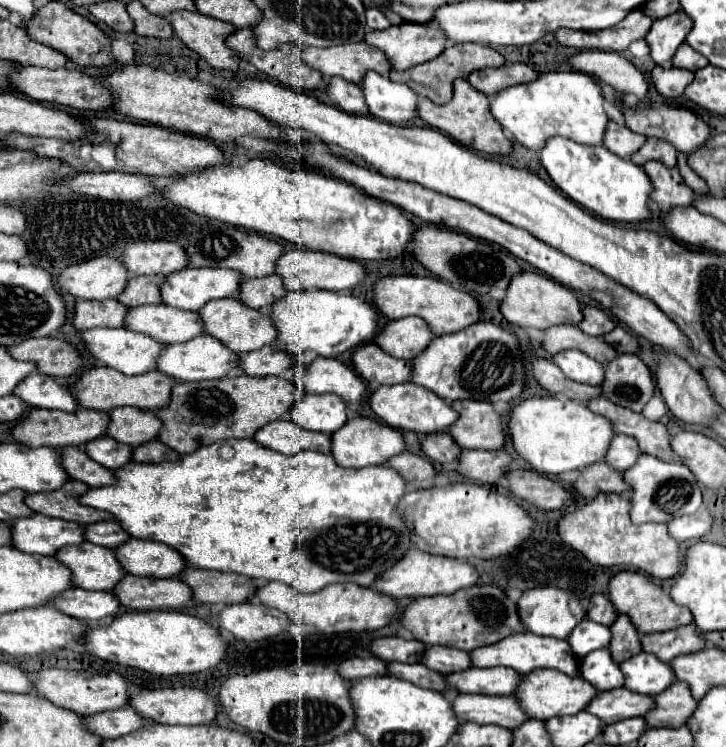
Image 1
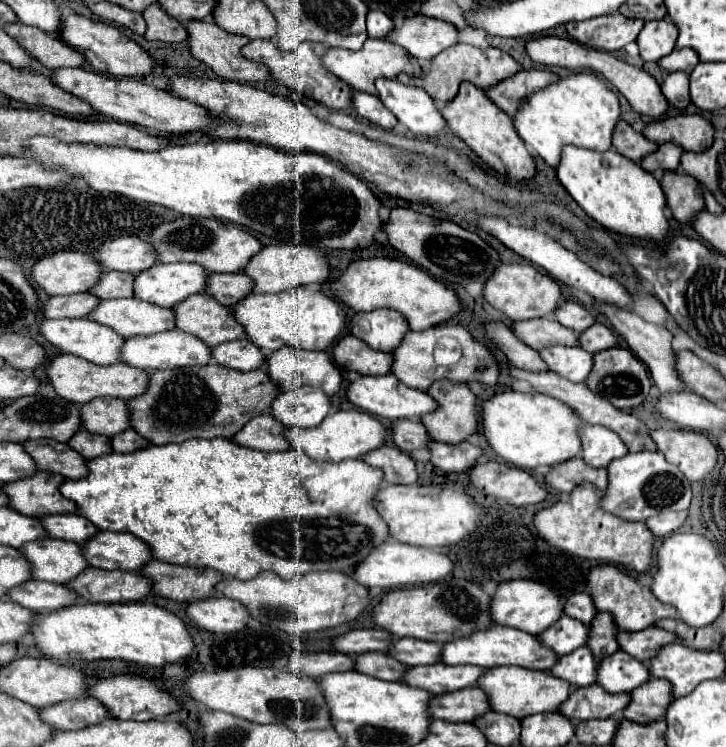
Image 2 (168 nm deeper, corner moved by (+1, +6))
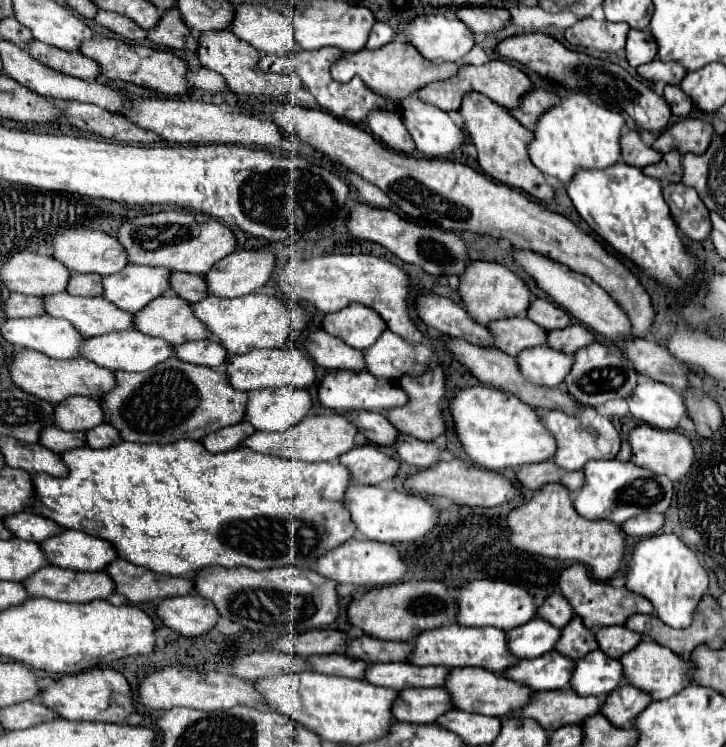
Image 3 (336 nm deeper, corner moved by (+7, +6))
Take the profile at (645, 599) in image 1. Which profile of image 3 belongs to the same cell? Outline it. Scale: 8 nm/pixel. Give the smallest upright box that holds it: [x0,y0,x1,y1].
[558,563,654,629]

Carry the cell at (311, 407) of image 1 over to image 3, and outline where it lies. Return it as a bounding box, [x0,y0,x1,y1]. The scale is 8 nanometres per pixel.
[246,387,312,431]

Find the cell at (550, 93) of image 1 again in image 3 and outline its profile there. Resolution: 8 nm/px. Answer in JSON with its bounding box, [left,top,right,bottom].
[528,91,624,183]

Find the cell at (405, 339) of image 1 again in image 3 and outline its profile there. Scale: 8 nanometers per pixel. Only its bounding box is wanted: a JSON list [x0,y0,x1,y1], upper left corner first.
[322,303,386,351]

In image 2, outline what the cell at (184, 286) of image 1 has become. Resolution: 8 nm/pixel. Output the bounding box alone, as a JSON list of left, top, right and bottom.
[134,263,206,307]

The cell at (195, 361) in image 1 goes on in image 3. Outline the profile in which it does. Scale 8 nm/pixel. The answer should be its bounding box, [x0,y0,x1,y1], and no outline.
[82,329,176,373]

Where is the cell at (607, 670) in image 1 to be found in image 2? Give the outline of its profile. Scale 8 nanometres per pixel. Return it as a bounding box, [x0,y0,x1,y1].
[548,647,596,687]

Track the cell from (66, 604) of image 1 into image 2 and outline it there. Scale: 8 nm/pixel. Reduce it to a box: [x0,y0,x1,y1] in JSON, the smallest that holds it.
[6,579,80,613]

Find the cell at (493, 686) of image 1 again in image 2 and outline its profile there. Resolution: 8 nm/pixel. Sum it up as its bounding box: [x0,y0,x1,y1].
[402,663,486,695]

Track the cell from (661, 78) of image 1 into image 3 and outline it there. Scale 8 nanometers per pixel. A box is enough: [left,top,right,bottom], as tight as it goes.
[664,85,692,117]

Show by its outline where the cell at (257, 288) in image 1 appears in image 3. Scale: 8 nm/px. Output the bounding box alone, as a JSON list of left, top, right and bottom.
[170,273,210,303]

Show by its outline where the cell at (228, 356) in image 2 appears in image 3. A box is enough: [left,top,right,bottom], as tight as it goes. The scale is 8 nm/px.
[176,339,228,369]

